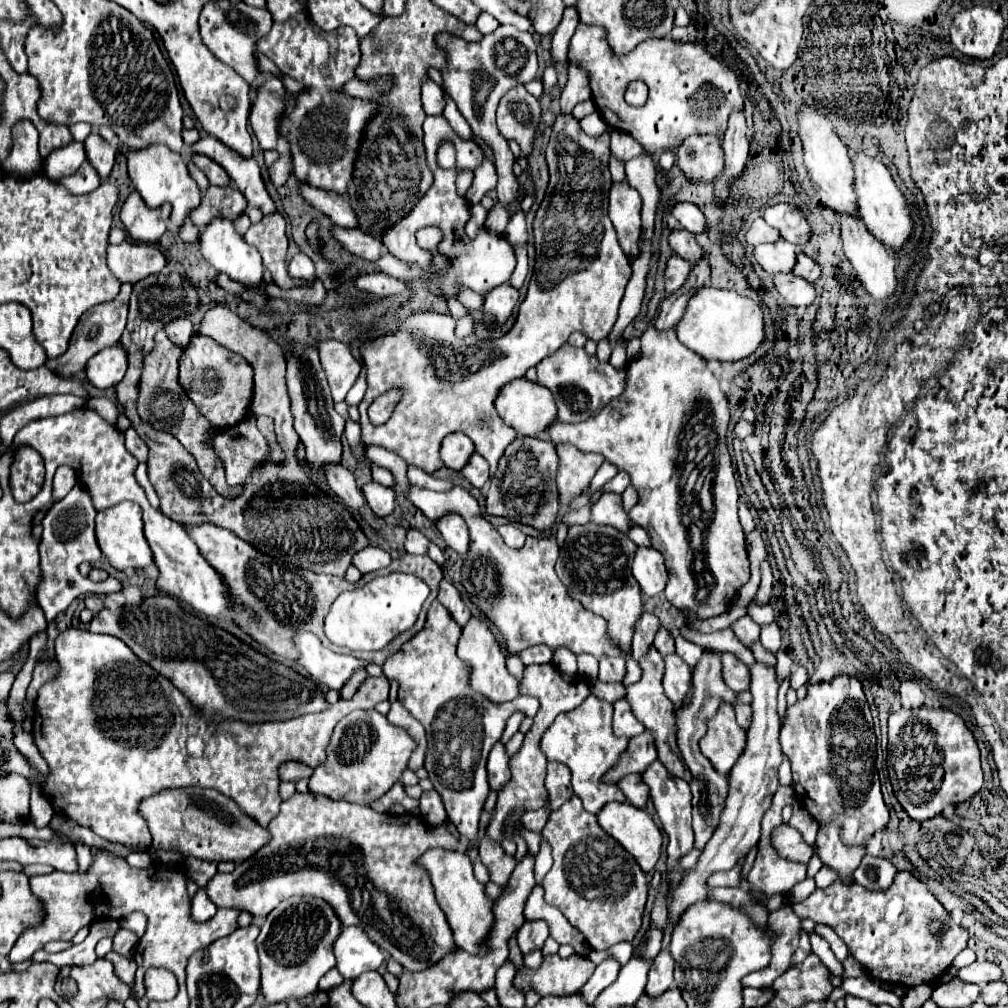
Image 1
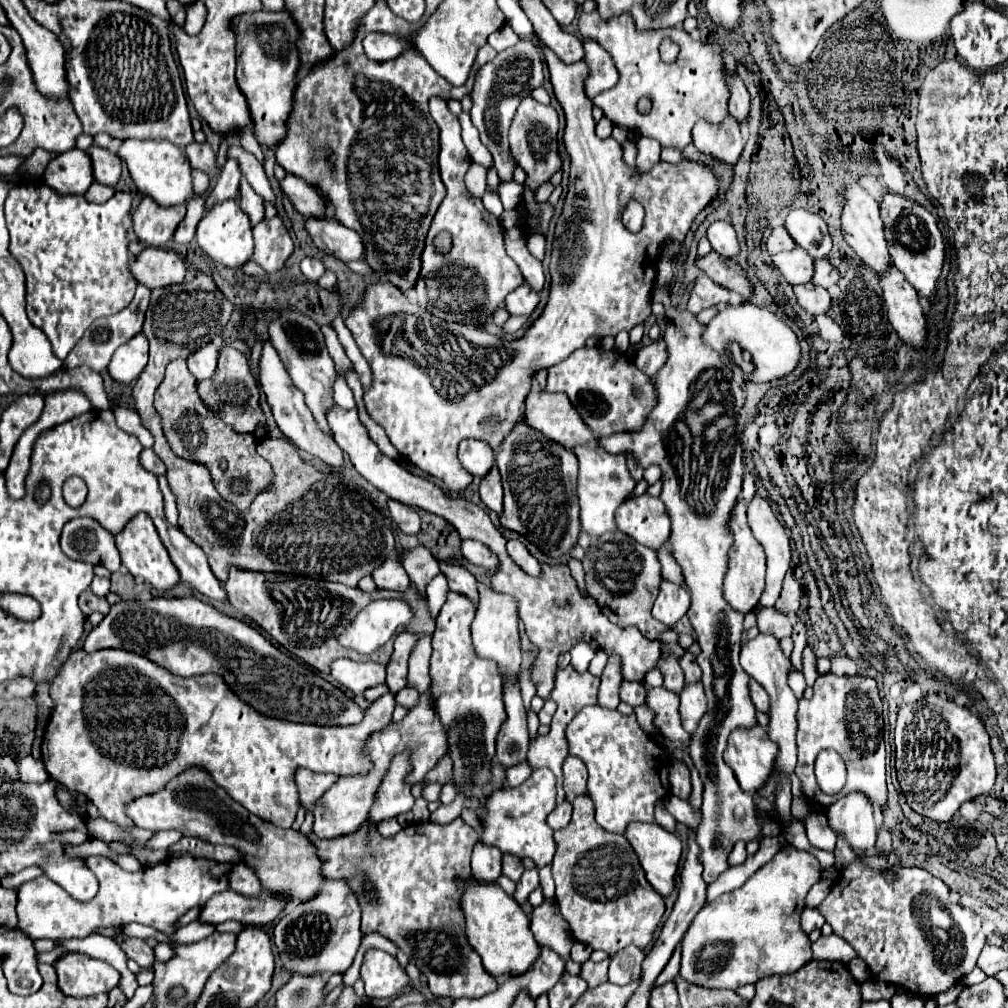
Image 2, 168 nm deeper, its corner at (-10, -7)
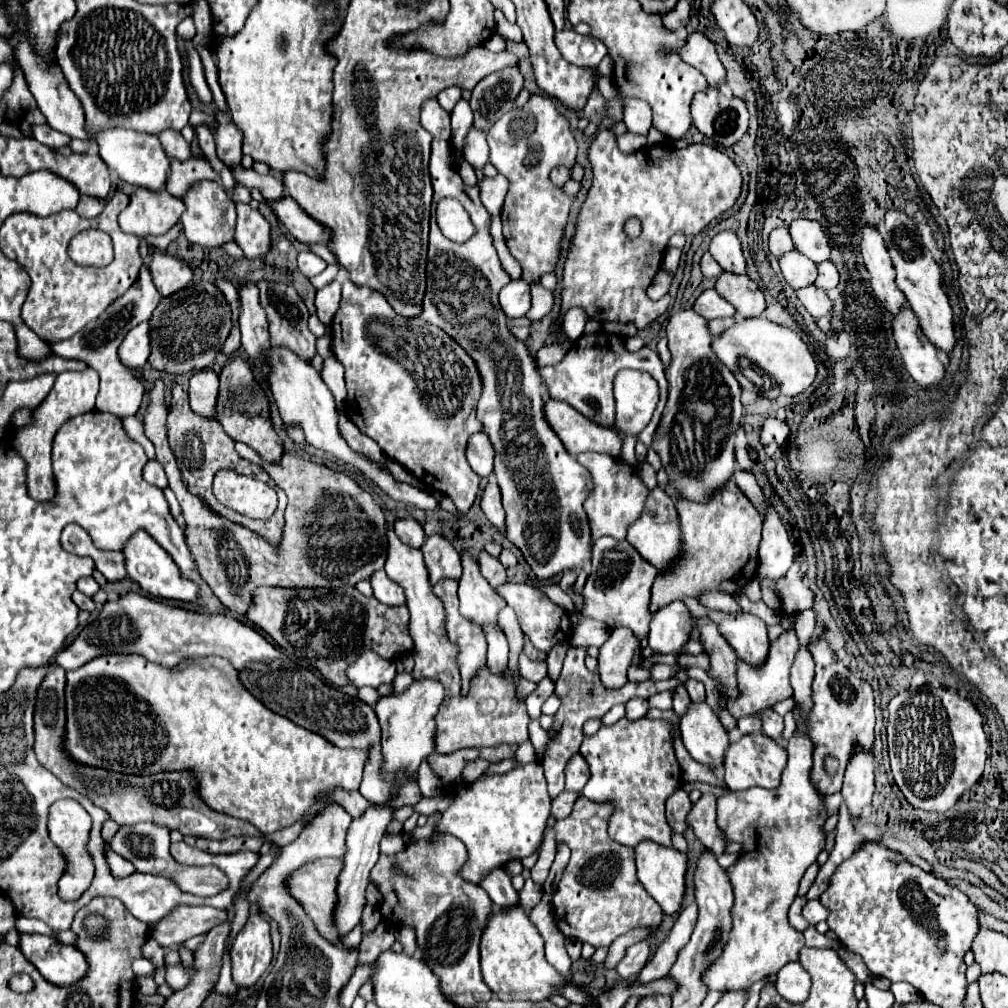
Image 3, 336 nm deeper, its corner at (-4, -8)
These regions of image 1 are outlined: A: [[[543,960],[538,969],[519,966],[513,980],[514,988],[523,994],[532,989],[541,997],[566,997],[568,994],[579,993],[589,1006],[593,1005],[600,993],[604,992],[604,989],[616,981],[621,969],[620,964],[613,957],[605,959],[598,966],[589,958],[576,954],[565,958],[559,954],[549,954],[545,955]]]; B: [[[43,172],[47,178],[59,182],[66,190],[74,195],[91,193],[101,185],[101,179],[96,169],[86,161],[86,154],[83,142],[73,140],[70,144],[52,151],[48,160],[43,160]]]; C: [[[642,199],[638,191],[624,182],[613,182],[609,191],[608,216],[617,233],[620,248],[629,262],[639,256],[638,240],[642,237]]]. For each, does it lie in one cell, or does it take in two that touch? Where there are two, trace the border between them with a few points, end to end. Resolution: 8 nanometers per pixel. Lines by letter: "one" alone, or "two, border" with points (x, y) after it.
A: two, border (597, 966), (579, 989), (579, 992)
B: two, border (85, 161), (71, 175), (63, 176), (59, 181)
C: one

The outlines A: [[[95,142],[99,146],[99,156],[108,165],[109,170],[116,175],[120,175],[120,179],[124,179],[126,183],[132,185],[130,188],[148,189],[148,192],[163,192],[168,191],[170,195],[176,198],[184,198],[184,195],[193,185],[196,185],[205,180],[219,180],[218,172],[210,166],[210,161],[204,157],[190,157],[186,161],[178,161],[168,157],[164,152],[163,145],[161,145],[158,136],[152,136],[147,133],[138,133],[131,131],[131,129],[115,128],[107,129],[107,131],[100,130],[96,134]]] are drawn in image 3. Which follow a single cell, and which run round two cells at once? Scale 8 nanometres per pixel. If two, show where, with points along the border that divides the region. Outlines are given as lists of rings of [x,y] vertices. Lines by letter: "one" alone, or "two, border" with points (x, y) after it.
A: two, border (172, 159), (170, 171), (164, 185), (165, 189)

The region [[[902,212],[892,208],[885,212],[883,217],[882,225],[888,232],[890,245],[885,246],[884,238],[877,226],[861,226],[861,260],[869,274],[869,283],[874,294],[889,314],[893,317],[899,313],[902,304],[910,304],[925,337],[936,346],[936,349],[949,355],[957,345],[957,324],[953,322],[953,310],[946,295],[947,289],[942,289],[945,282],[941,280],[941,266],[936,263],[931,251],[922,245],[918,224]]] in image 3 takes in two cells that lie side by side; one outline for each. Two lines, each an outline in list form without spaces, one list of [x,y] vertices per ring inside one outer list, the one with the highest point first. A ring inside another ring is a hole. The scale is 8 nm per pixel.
[[[895,208],[889,209],[882,220],[882,225],[890,237],[890,245],[886,248],[888,248],[893,270],[896,273],[895,283],[904,294],[905,302],[910,304],[910,308],[916,314],[925,337],[936,346],[936,349],[949,355],[957,345],[955,336],[957,324],[953,322],[953,310],[946,295],[947,289],[942,289],[945,282],[941,280],[941,266],[936,263],[931,251],[922,245],[918,224],[902,212]]]
[[[869,224],[861,226],[859,252],[863,266],[869,274],[869,283],[874,294],[893,317],[899,313],[901,305],[906,302],[904,294],[896,286],[896,273],[884,243],[884,238],[877,226]]]

